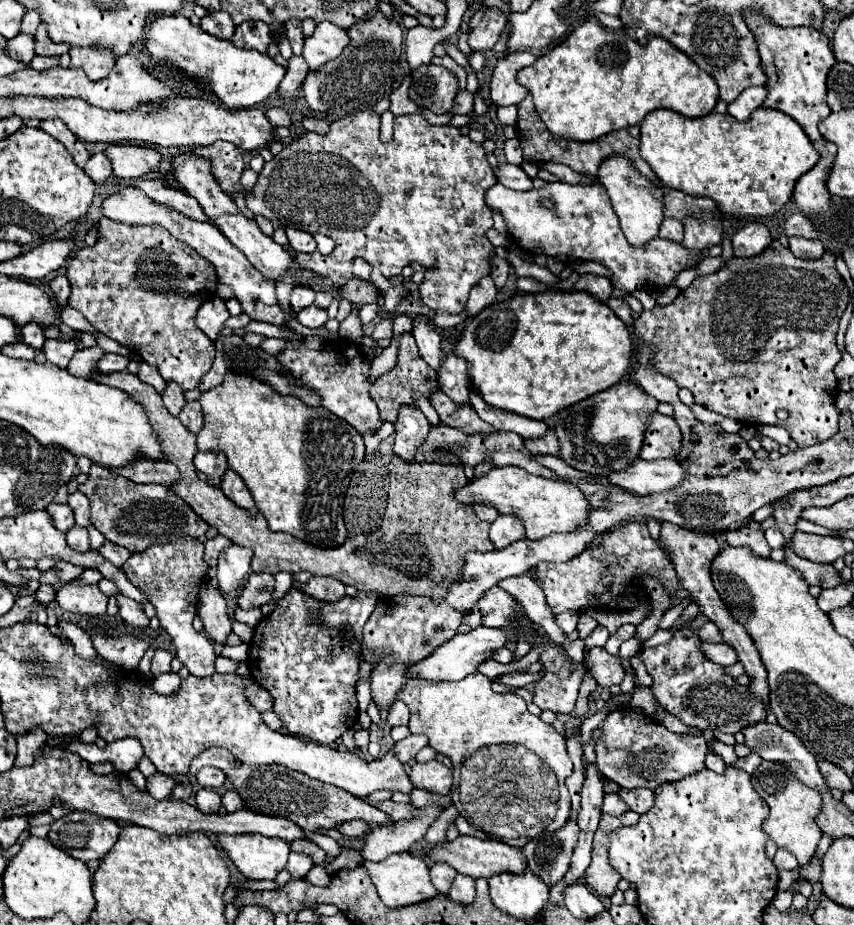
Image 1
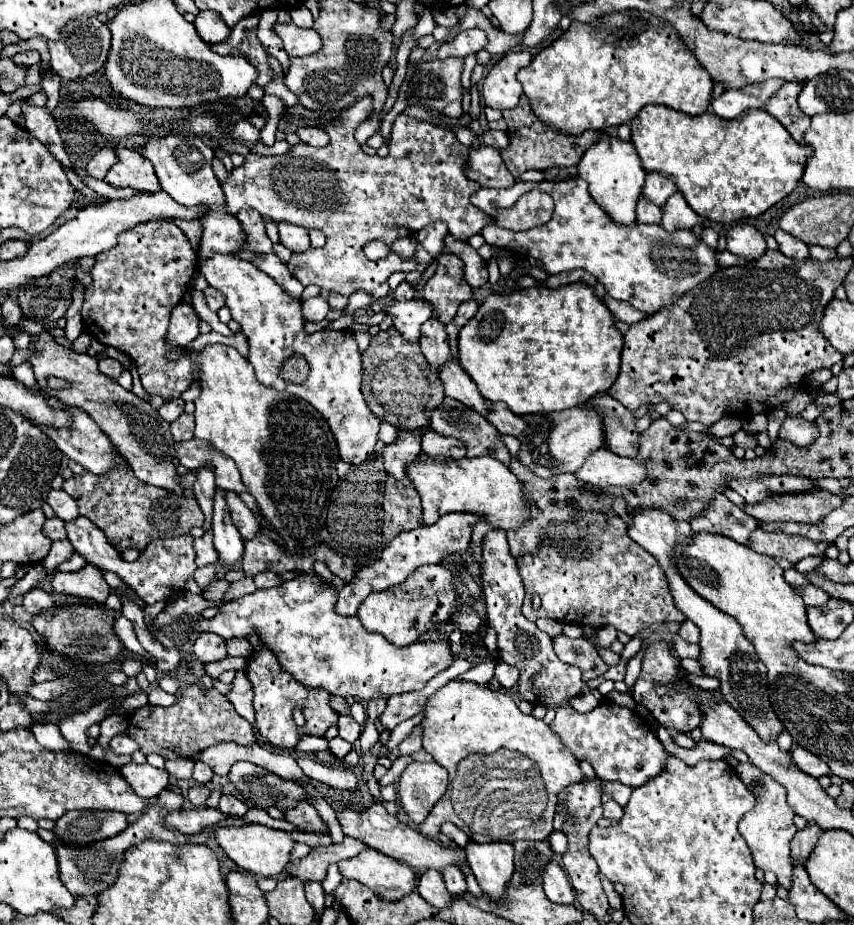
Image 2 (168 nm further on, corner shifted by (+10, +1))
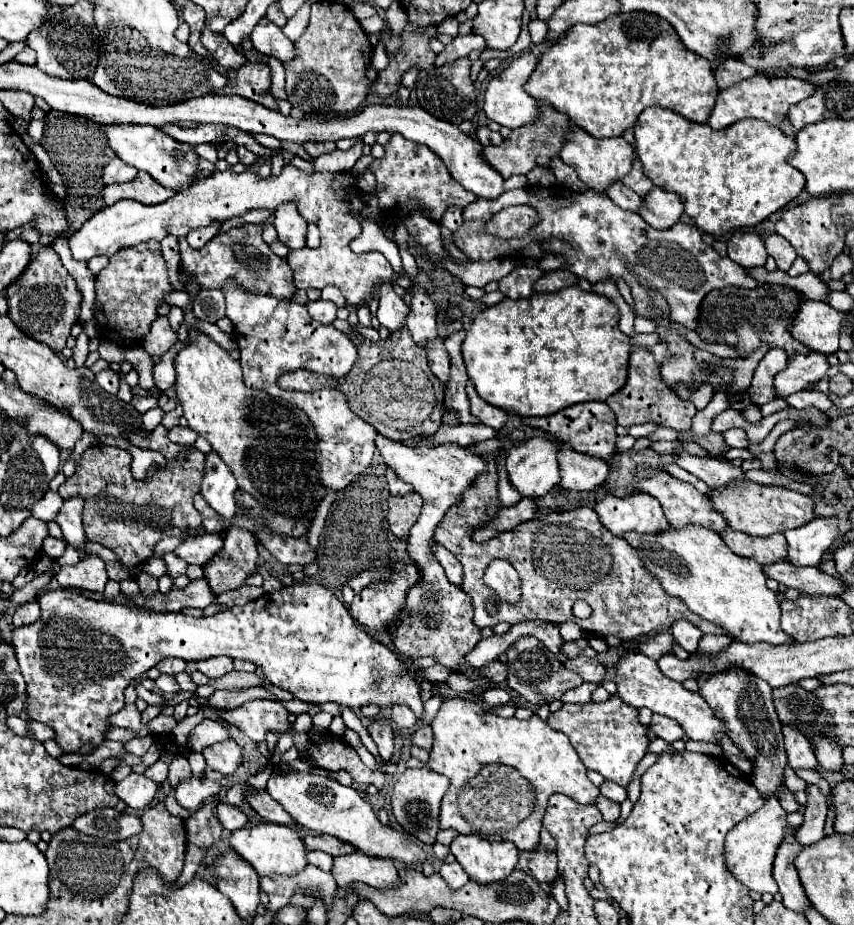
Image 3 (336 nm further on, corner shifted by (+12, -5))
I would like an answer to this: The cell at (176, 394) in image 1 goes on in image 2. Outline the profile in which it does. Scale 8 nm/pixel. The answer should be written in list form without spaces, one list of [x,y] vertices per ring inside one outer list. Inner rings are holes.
[[[171,399],[171,401],[167,401],[167,403],[163,403],[163,407],[159,409],[159,413],[161,413],[161,417],[165,419],[165,421],[169,421],[169,423],[173,423],[181,413],[183,413],[183,399]]]

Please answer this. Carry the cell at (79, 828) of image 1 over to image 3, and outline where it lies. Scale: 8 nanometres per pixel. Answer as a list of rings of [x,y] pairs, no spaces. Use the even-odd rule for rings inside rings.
[[[99,809],[85,815],[79,815],[73,821],[73,829],[91,837],[103,837],[109,841],[123,841],[137,835],[143,825],[135,815],[119,813],[115,809]]]

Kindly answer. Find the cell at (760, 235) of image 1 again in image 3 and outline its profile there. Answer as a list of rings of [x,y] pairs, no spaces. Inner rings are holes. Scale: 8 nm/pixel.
[[[735,231],[727,243],[729,259],[741,267],[761,267],[767,261],[767,249],[755,233]]]

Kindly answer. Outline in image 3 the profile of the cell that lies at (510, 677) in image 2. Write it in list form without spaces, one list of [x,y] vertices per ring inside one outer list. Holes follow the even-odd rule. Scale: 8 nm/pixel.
[[[493,687],[493,689],[487,689],[485,693],[481,693],[481,701],[485,701],[487,705],[505,705],[511,701],[511,695],[503,687]]]

